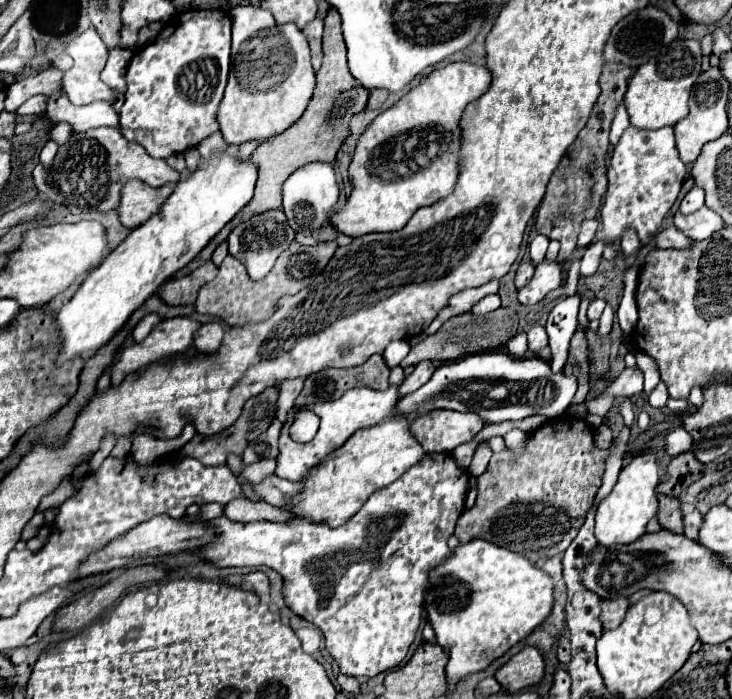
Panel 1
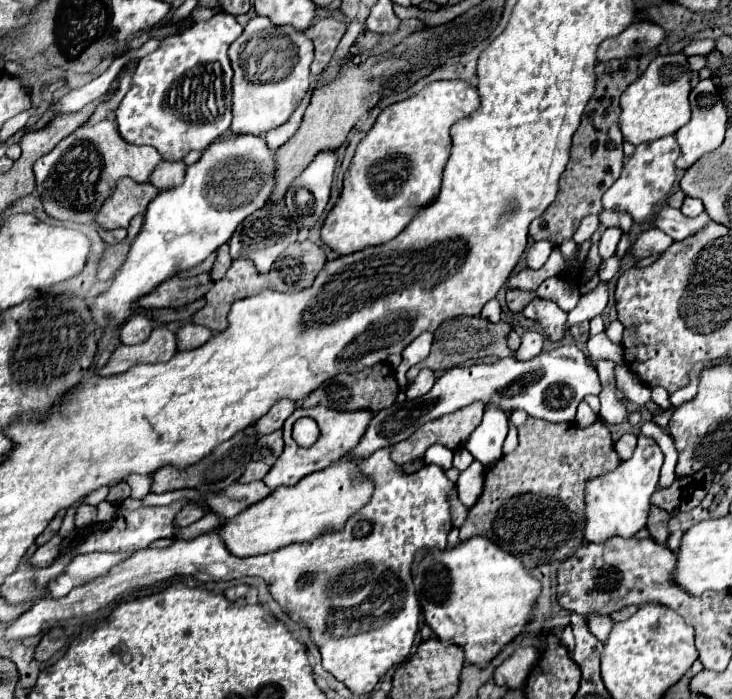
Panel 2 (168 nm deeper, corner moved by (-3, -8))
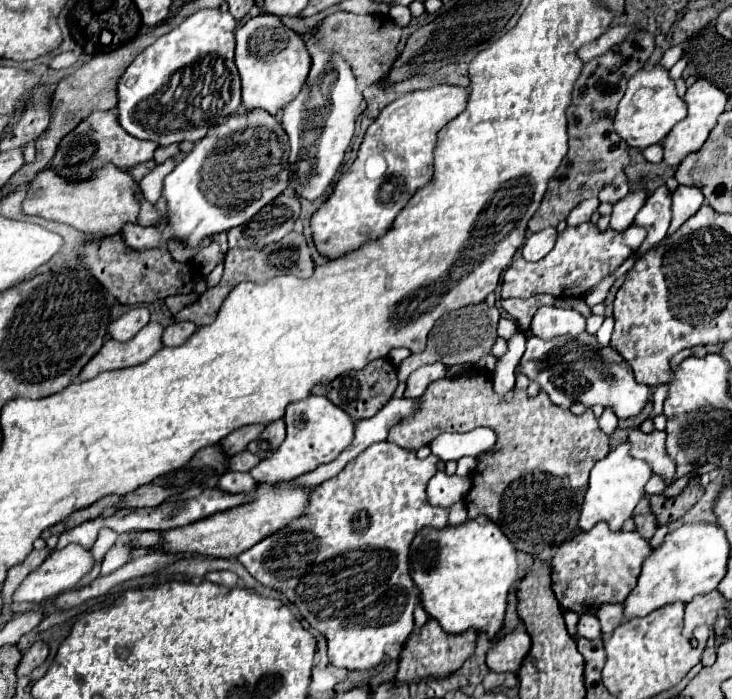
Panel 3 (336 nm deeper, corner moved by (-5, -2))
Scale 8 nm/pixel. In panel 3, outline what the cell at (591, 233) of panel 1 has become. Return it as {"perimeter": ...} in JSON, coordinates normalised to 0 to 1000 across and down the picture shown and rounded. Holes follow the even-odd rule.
{"perimeter":[[[806,282],[806,285],[798,285],[798,288],[792,288],[781,302],[779,302],[779,308],[776,308],[776,313],[773,313],[773,319],[776,322],[790,322],[790,319],[801,319],[801,316],[806,316],[806,310],[809,310],[809,305],[817,299],[817,285],[814,282]]]}

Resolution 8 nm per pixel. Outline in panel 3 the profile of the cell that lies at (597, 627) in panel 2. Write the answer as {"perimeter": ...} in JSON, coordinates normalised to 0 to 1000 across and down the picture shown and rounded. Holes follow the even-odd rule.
{"perimeter":[[[809,877],[792,880],[792,888],[790,888],[790,911],[798,911],[798,914],[817,914],[820,908],[822,908],[820,888],[817,888]]]}

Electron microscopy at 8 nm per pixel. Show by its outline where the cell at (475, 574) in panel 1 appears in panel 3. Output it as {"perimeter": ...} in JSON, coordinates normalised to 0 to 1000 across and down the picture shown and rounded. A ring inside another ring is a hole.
{"perimeter":[[[653,737],[650,742],[639,742],[628,751],[612,751],[607,757],[574,757],[566,771],[577,774],[563,777],[560,820],[568,840],[574,843],[574,860],[582,877],[593,883],[612,906],[631,906],[642,897],[650,897],[653,903],[669,906],[669,911],[675,911],[689,888],[694,845],[710,828],[702,780],[686,763],[686,757],[675,751],[667,740]]]}

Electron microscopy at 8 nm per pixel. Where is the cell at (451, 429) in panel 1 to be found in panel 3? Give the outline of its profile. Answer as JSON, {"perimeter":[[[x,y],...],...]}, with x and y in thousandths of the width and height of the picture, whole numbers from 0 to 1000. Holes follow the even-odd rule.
{"perimeter":[[[645,525],[626,539],[598,542],[587,548],[582,562],[574,568],[571,588],[560,599],[549,599],[541,611],[536,611],[530,619],[530,631],[552,642],[574,642],[585,637],[598,619],[639,619],[653,611],[669,611],[678,619],[678,637],[650,654],[653,662],[642,677],[645,700],[634,711],[639,740],[669,740],[694,765],[708,788],[749,800],[757,785],[762,785],[762,780],[781,768],[781,763],[790,757],[790,737],[803,697],[803,677],[817,657],[831,651],[831,622],[820,617],[817,599],[809,594],[809,585],[801,585],[795,594],[781,594],[776,585],[757,579],[746,559],[738,559],[732,568],[721,568],[719,557],[705,554],[683,568],[672,557],[672,536]]]}

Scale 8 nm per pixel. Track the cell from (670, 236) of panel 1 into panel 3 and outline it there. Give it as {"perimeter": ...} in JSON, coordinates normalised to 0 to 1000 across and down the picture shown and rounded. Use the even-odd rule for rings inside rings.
{"perimeter":[[[792,319],[790,325],[773,325],[762,333],[757,356],[738,373],[721,376],[716,371],[702,371],[686,396],[686,425],[721,428],[735,419],[749,419],[754,425],[801,425],[822,399],[833,396],[866,356],[883,342],[883,328],[861,322],[855,330],[842,333],[839,328],[820,330],[811,319]]]}

